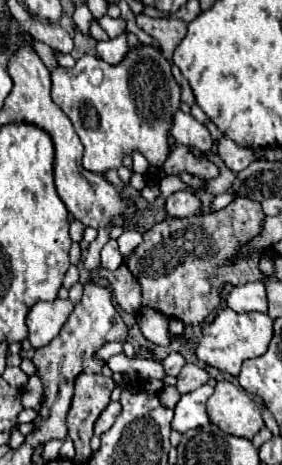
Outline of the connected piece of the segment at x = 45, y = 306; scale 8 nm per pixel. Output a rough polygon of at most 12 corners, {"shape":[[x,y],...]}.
{"shape":[[70,299],[42,301],[26,317],[28,341],[46,347],[72,315]]}

